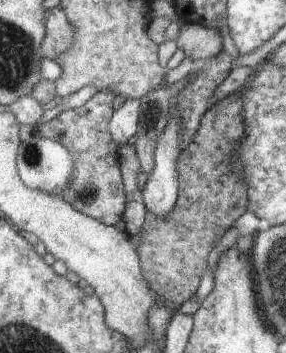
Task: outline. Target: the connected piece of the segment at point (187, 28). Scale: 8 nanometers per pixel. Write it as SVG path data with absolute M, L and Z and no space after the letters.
M181 20L179 32L177 46L196 64L213 58L223 50L222 36L219 31Z

